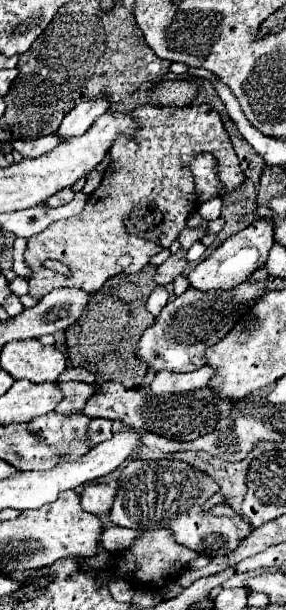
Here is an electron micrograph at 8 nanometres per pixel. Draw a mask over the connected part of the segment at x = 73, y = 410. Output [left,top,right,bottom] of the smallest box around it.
[56,382,96,414]

